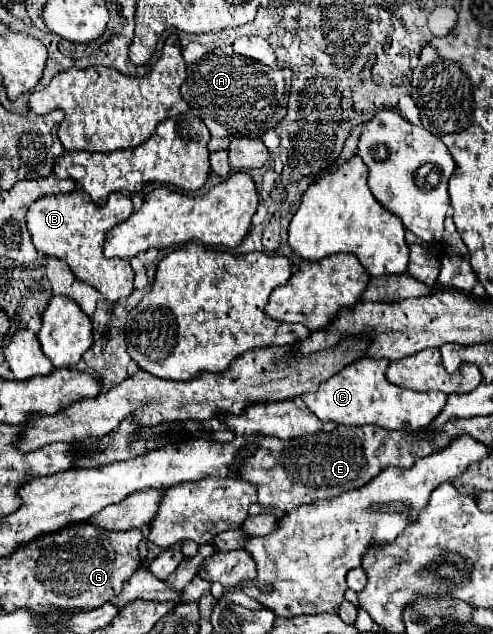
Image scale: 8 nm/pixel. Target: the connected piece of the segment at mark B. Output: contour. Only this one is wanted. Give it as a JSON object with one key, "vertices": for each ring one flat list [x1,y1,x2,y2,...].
{"vertices":[[75,190,67,196,43,196,43,200,37,200,27,212,27,230,37,252,65,260,81,282,97,288,109,302,117,302,131,296,135,274,129,260,103,256,103,238,109,228,125,222,131,214,133,204,125,194,113,192,105,206,95,206,83,190]]}

